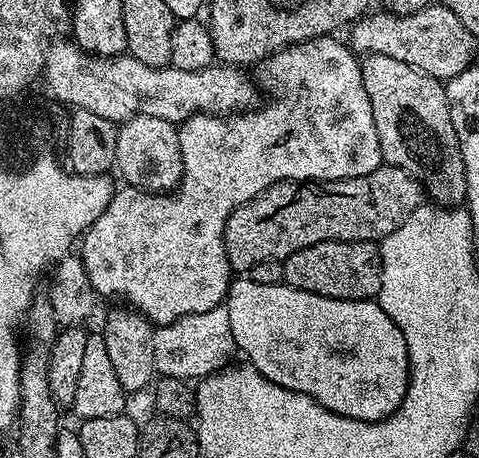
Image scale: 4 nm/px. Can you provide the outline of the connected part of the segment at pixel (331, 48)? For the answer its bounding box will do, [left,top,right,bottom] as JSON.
[80,35,384,326]

